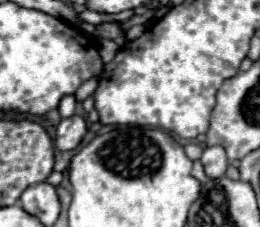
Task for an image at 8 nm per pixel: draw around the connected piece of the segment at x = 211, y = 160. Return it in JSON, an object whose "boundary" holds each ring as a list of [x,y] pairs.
{"boundary":[[[206,147],[204,149],[204,155],[202,155],[202,165],[204,165],[204,171],[210,179],[218,179],[226,173],[226,167],[228,167],[228,157],[226,157],[226,151],[222,147]]]}

